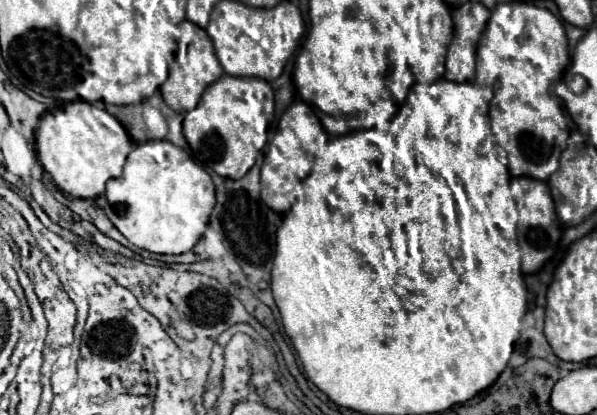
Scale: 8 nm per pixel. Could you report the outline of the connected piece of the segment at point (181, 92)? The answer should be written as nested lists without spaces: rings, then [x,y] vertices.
[[[182,21],[178,25],[178,29],[180,29],[180,35],[178,35],[180,49],[176,53],[172,67],[170,67],[170,75],[164,81],[164,85],[160,87],[160,91],[162,91],[162,97],[170,109],[174,109],[178,113],[186,113],[186,111],[192,111],[196,107],[204,89],[210,83],[214,83],[216,79],[220,79],[220,75],[224,75],[224,69],[220,67],[220,61],[216,59],[212,41],[202,27],[198,27],[190,21]]]

